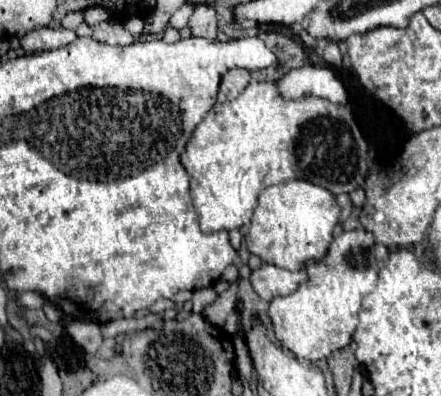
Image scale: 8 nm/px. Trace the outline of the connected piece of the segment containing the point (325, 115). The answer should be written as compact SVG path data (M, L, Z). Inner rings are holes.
M251 81L237 99L229 103L215 103L205 119L195 127L185 153L181 155L181 165L191 179L191 197L201 231L215 233L249 225L259 193L269 185L289 179L317 183L333 195L351 193L353 189L361 187L365 183L367 165L365 157L357 149L359 143L353 137L353 129L357 129L357 125L347 107L327 103L325 99L313 95L301 99L283 99L277 85L271 81Z

